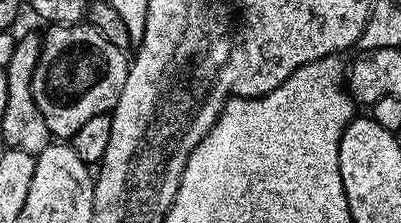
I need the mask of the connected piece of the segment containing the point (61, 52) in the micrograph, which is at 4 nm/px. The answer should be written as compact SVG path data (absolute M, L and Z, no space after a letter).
M87 22L51 24L47 30L41 36L43 49L37 70L33 70L33 102L37 102L37 110L41 110L41 118L45 118L45 126L49 126L52 137L69 138L77 134L77 130L81 130L89 118L106 116L114 109L121 98L121 90L125 90L129 56Z

